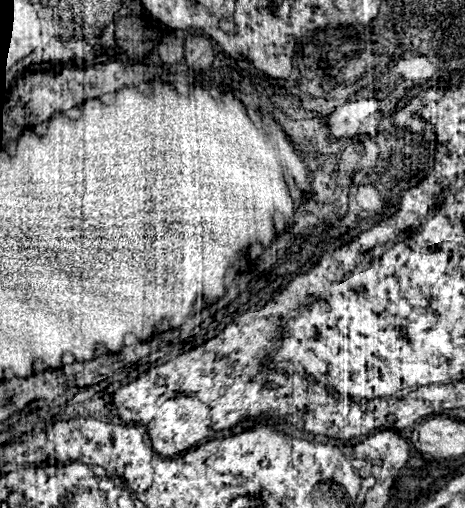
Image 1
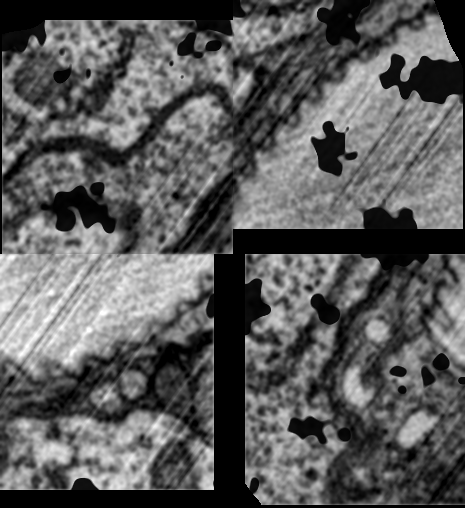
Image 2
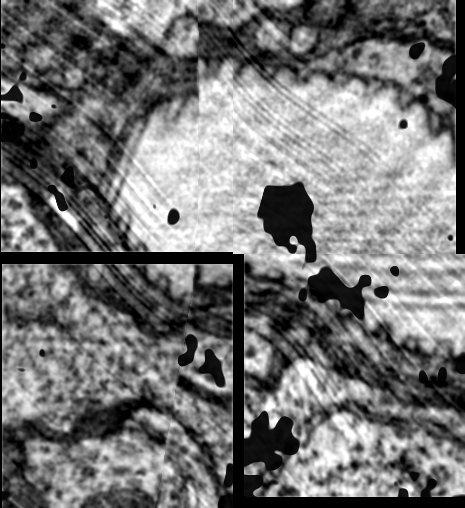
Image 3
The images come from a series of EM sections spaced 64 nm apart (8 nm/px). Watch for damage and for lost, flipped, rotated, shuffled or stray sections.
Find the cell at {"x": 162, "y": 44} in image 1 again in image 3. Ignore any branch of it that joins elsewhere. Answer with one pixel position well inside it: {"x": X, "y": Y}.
{"x": 305, "y": 38}

